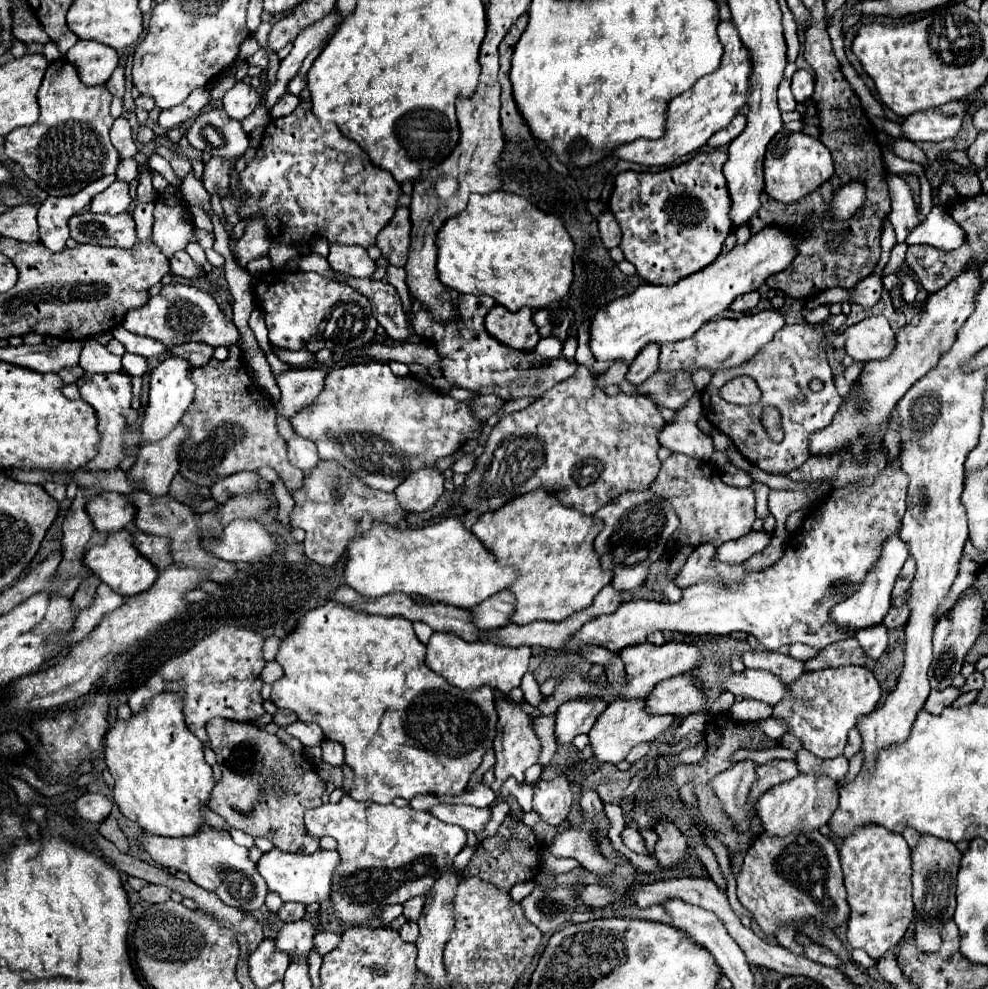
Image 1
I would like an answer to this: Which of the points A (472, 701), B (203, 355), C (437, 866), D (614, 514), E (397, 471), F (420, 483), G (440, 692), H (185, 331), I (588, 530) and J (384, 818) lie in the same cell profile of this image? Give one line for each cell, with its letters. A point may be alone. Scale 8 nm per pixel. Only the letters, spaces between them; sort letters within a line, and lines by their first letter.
A G
B
C J
D
E
F
H
I

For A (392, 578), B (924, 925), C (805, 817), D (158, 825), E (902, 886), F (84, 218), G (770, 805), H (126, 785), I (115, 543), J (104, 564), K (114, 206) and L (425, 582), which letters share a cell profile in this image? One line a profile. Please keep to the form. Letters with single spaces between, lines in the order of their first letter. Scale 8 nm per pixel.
A L
B
C G
D H
E
F
I J
K

